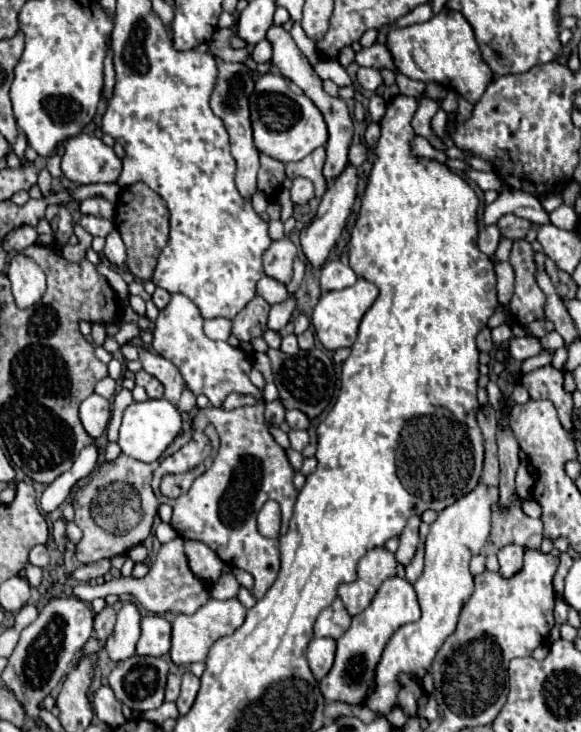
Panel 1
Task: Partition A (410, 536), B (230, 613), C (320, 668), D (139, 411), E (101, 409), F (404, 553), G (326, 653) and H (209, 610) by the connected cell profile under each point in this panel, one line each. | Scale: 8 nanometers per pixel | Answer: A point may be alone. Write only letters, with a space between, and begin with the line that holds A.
A F
B H
C G
D
E

